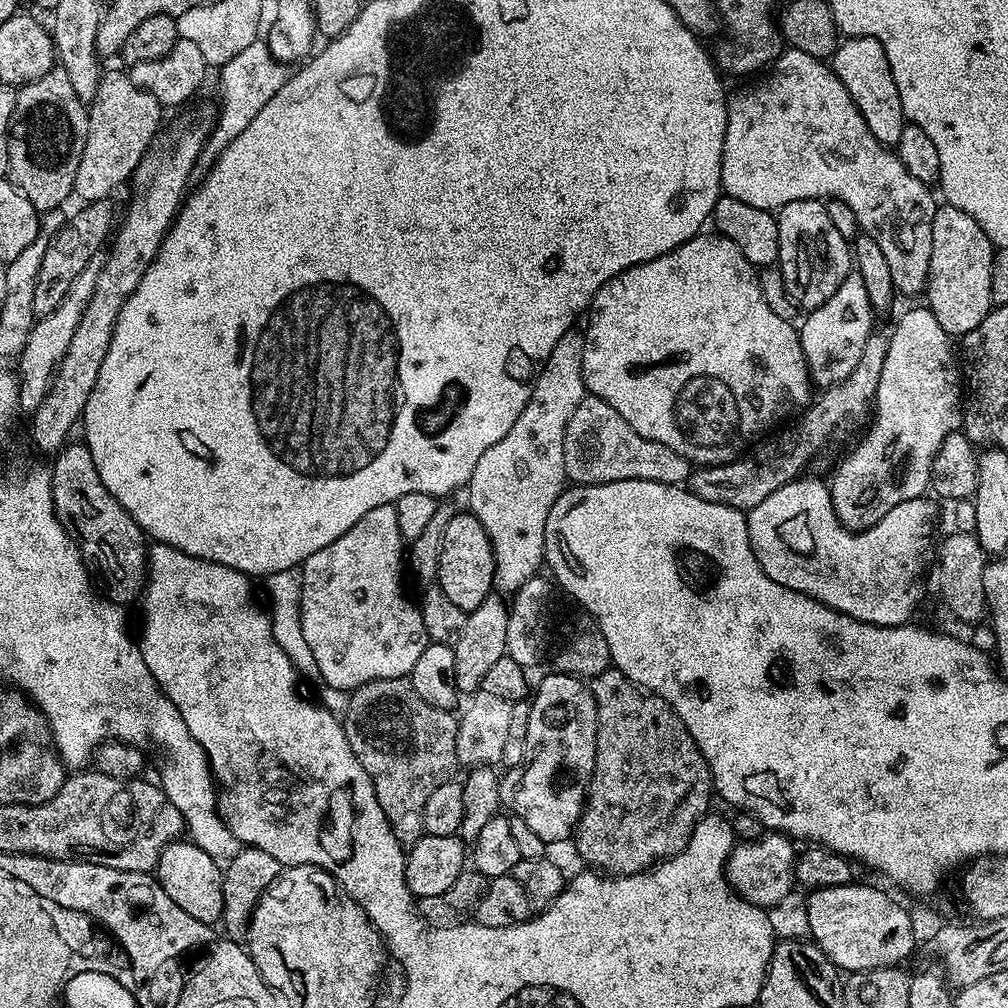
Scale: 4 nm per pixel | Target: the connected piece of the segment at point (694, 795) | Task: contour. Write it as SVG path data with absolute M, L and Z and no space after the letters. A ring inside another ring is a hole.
M609 666L602 674L591 677L590 687L592 696L596 700L596 761L592 781L588 783L584 815L580 817L580 823L576 825L574 841L576 840L576 848L580 851L581 858L588 863L585 865L612 876L633 876L635 872L647 872L653 864L667 860L670 856L676 856L683 848L688 847L688 839L694 826L699 822L700 817L709 811L708 803L714 800L712 775L706 758L698 750L690 730L686 730L682 718L678 718L675 710L661 696L640 684L635 684L630 677L619 672L615 666Z

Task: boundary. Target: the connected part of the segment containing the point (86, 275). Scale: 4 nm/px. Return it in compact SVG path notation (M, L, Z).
M99 263L88 264L86 270L82 270L78 278L74 278L74 286L70 286L66 298L62 298L62 306L58 306L54 314L39 317L36 325L30 330L30 338L26 338L26 346L18 358L21 409L35 410L42 402L42 398L46 398L52 380L56 377L56 368L60 365L60 359L64 357L70 346L70 338L74 338L74 330L78 330L78 322L82 322L82 314L90 302L90 294L94 294L99 273Z

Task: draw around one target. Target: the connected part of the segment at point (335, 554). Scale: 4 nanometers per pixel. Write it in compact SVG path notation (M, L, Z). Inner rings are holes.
M395 504L386 506L374 506L370 514L358 518L342 538L330 542L330 546L322 546L318 554L310 554L302 565L302 598L300 599L300 613L302 614L302 634L306 637L306 643L310 646L310 654L314 654L314 662L320 671L319 679L325 680L327 687L332 690L355 690L364 684L369 684L382 678L408 678L411 677L414 665L418 663L418 657L422 650L426 650L429 638L426 626L423 625L423 614L421 609L408 601L408 596L404 593L404 576L406 580L406 541L398 528L398 514Z

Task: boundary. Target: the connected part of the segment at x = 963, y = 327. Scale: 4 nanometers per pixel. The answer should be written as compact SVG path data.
M953 204L939 205L932 223L932 245L930 246L930 270L926 287L926 306L938 318L938 326L953 338L962 338L974 326L982 322L994 305L990 294L990 278L996 253L990 238L966 214Z

